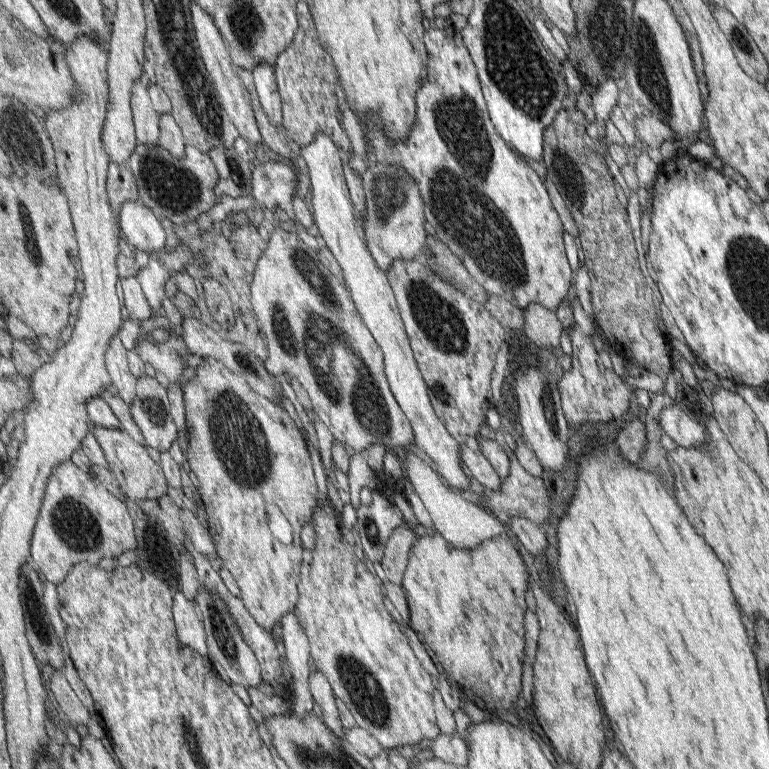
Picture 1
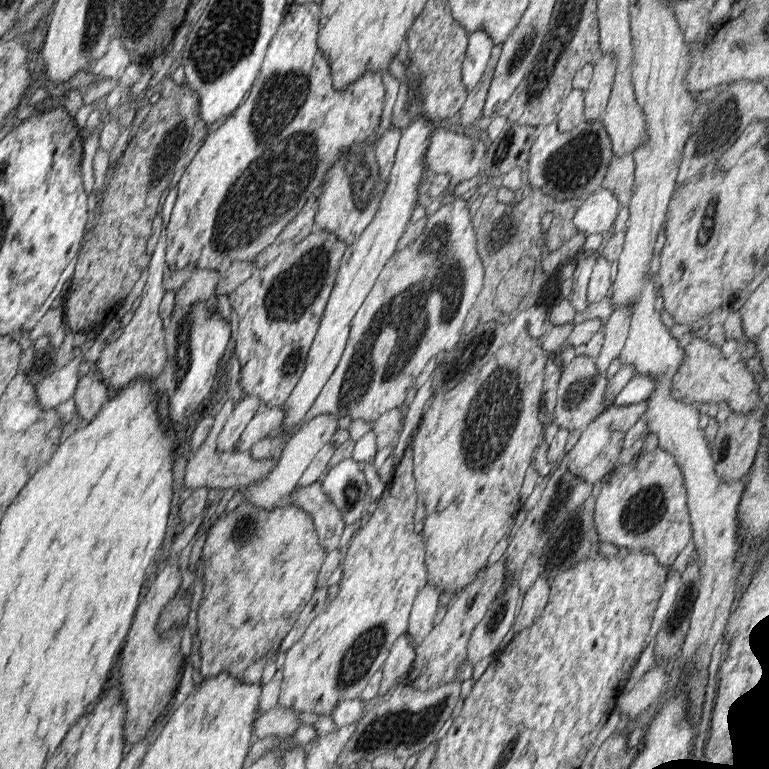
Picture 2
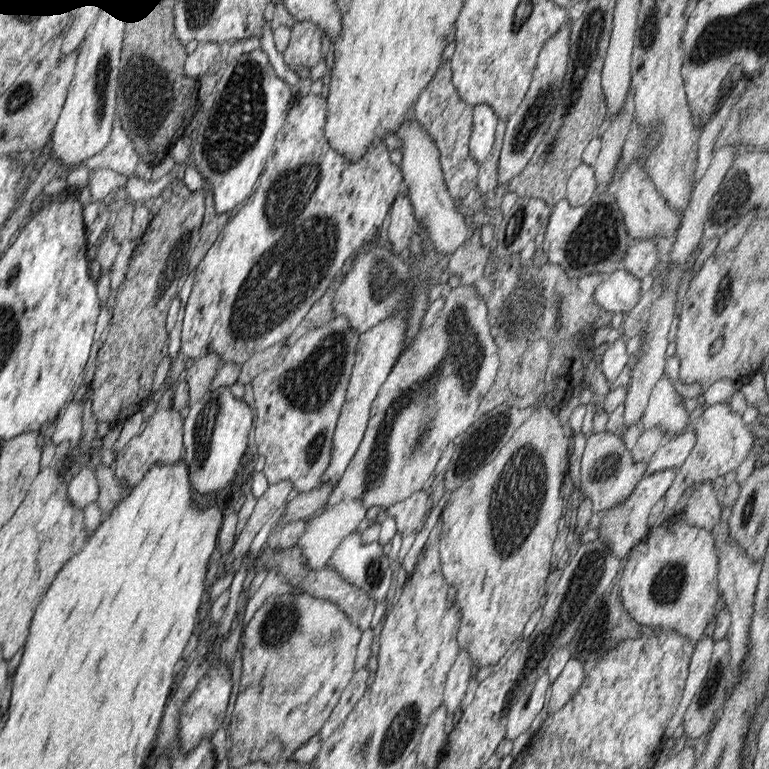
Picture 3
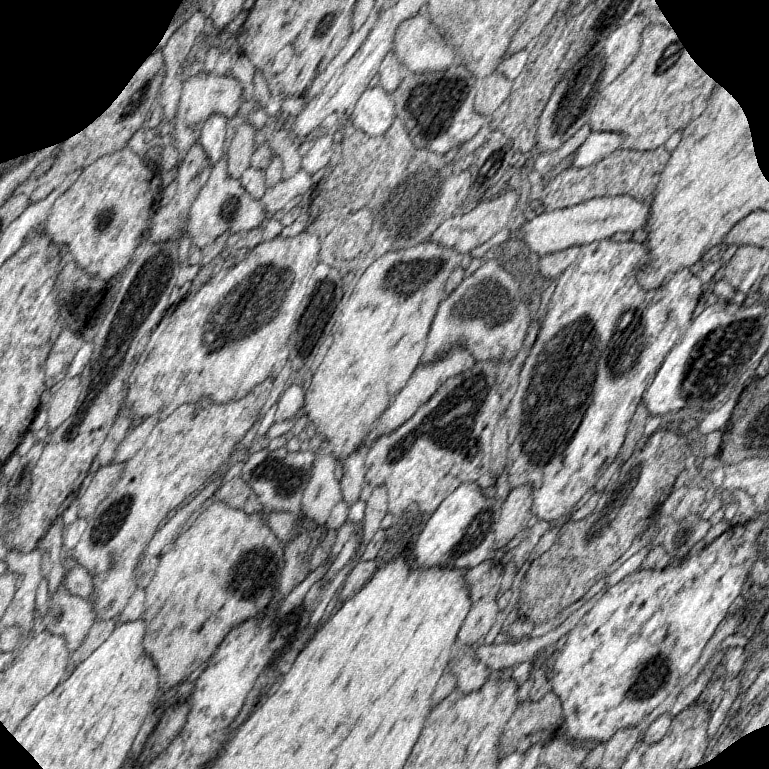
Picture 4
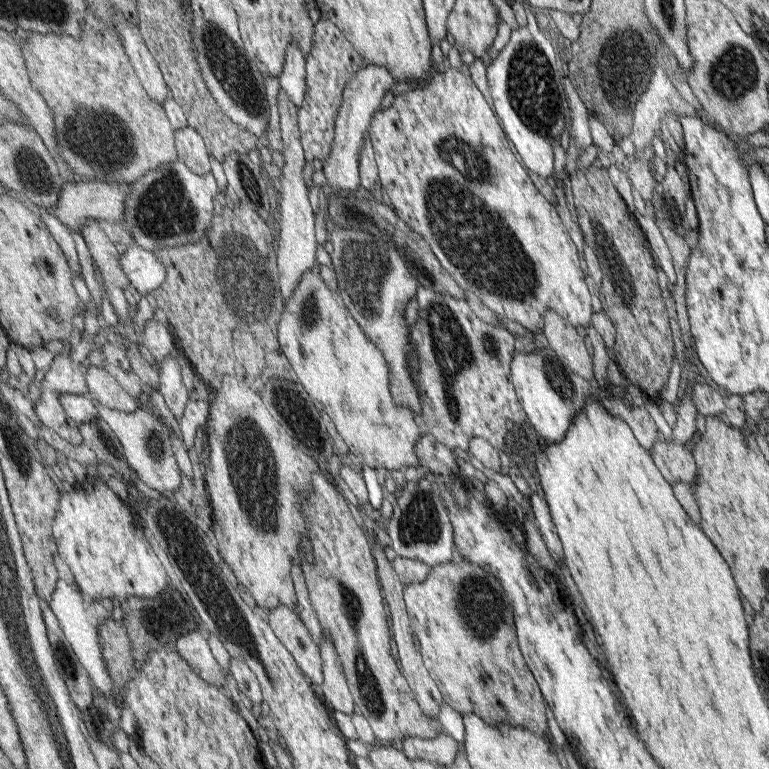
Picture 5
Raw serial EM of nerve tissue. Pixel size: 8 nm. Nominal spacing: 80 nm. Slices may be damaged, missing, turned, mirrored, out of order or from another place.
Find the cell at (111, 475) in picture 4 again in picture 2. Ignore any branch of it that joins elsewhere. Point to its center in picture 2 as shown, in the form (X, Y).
(401, 655)

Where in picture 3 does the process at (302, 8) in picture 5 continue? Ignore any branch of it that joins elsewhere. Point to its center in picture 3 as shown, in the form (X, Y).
(496, 37)

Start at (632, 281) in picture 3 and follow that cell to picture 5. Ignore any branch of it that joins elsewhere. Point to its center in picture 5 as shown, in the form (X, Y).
(144, 269)

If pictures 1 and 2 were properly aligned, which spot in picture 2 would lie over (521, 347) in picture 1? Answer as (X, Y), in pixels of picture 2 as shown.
(216, 306)

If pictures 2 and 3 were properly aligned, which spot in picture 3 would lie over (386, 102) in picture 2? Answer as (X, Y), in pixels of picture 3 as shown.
(400, 180)

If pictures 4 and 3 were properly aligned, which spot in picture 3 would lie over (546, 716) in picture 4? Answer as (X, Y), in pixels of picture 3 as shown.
(8, 455)

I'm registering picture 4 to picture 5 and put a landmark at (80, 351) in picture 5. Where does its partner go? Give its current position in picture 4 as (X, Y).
(261, 104)

